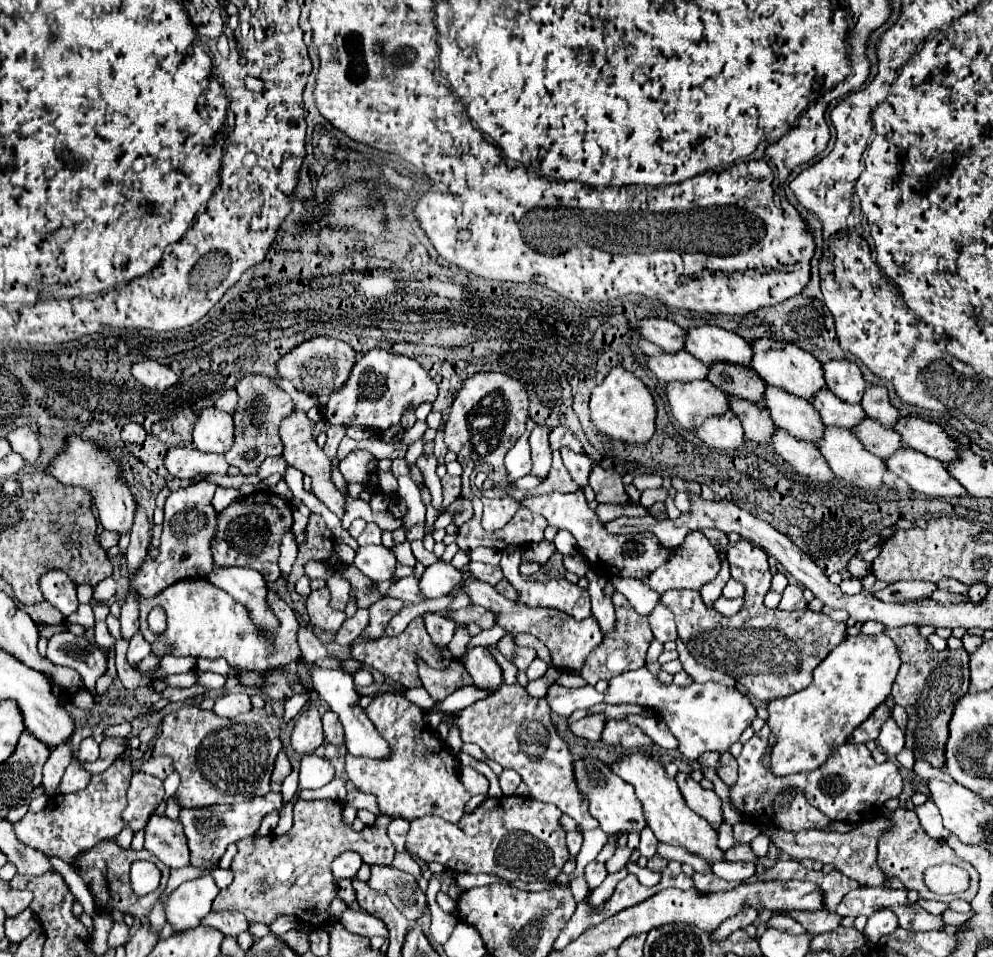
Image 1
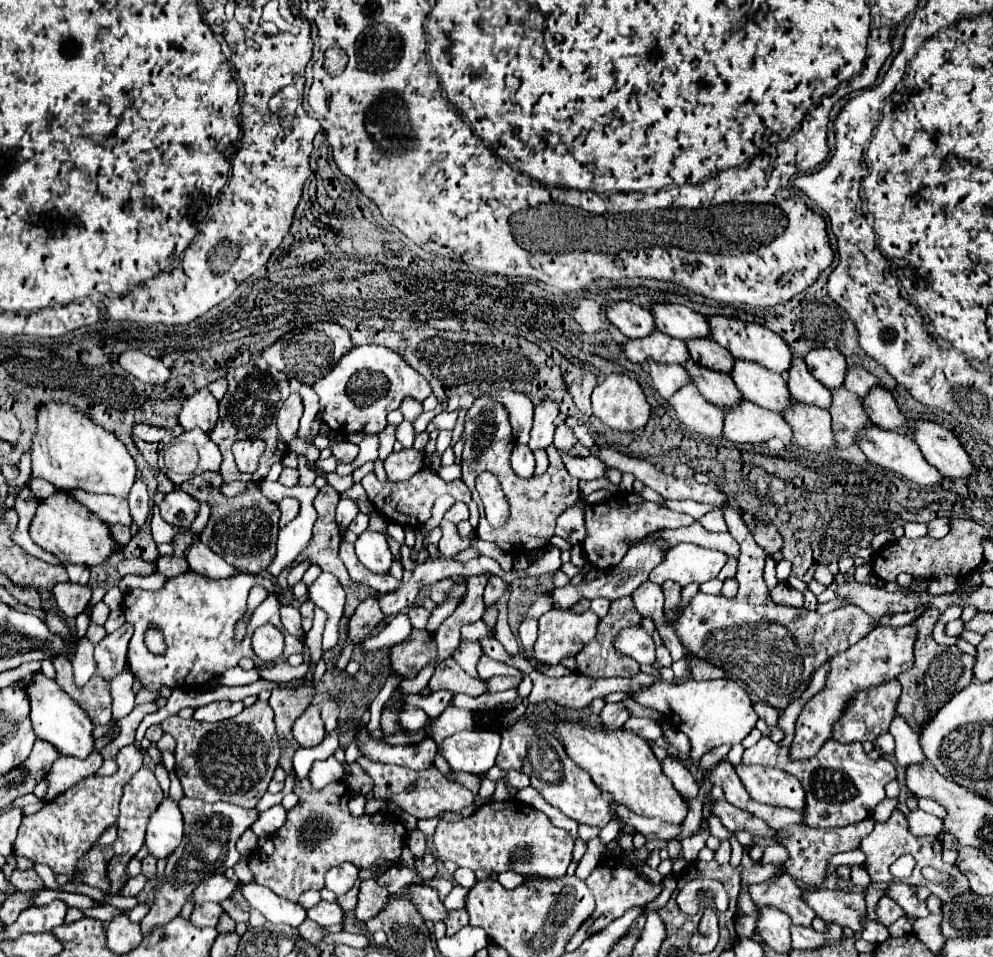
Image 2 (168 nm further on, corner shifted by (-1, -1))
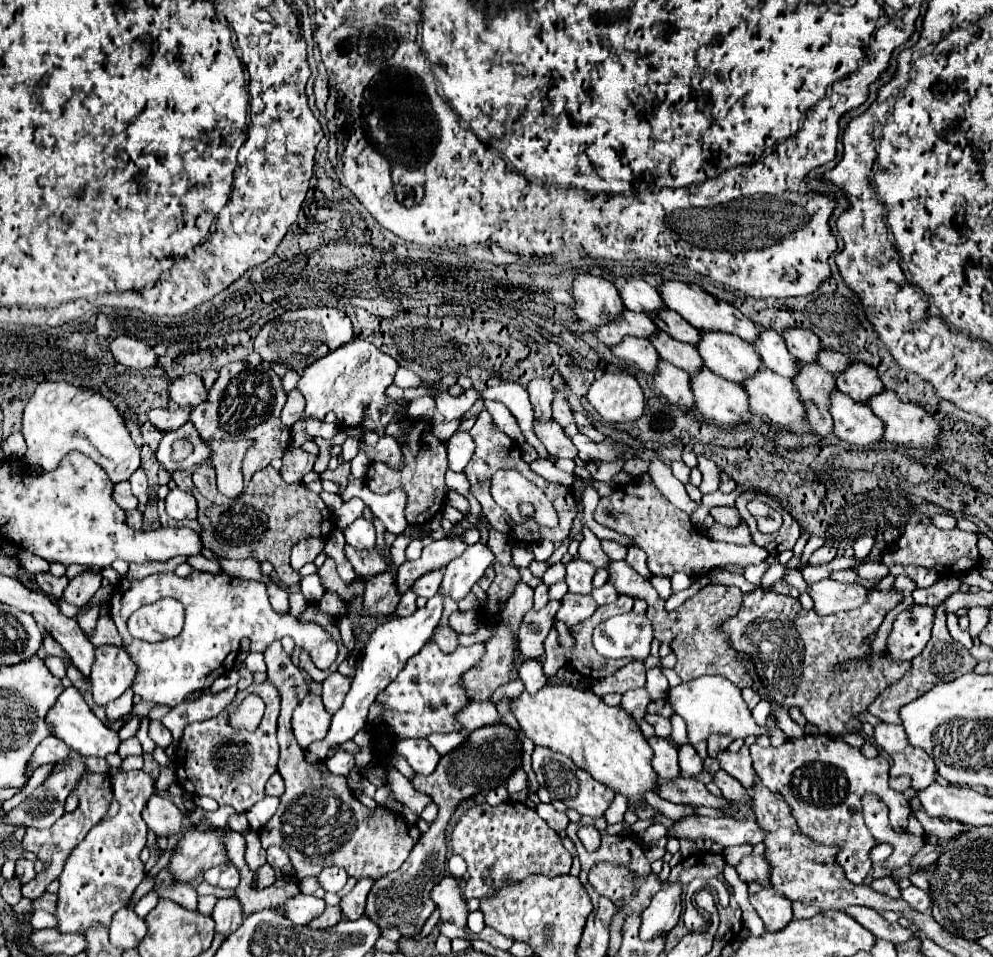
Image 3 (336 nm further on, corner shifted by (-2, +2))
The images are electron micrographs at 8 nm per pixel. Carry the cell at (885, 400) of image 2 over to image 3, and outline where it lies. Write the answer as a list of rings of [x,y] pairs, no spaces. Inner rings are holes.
[[[852,362],[846,370],[842,370],[842,374],[836,376],[836,386],[840,392],[858,402],[866,402],[870,396],[884,390],[876,370],[864,362]]]

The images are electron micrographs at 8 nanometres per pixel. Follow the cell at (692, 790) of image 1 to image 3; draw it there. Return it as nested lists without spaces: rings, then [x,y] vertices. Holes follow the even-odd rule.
[[[658,736],[648,738],[648,744],[650,744],[650,748],[654,750],[652,768],[656,770],[658,778],[672,780],[672,778],[680,776],[678,750],[674,748],[674,744],[672,744],[668,738],[658,738]]]

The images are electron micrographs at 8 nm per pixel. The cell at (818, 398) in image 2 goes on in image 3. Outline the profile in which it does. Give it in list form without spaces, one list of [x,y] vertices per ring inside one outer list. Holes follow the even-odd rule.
[[[760,328],[758,342],[752,342],[752,346],[758,352],[764,366],[786,378],[796,376],[796,358],[788,352],[784,338],[778,332]]]

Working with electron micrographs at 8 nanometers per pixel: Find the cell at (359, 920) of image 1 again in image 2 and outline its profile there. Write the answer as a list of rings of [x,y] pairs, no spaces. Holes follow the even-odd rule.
[[[321,901],[313,909],[309,909],[307,917],[317,921],[319,925],[343,925],[345,923],[343,909],[337,903],[327,903],[327,901]]]

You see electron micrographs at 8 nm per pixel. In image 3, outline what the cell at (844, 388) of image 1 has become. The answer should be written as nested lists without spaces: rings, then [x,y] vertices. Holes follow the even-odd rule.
[[[792,328],[792,330],[782,332],[782,338],[790,354],[794,354],[794,358],[804,360],[804,362],[816,362],[818,352],[822,350],[818,336],[814,336],[810,330]]]

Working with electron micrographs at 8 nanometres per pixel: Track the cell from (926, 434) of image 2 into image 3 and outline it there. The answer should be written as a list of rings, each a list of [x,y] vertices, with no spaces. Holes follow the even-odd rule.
[[[882,390],[882,394],[876,394],[866,404],[886,426],[886,442],[916,446],[922,450],[938,448],[940,426],[916,404],[900,402],[892,390]]]

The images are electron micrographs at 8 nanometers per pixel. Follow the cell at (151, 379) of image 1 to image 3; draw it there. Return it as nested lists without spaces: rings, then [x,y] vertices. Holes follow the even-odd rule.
[[[116,336],[110,344],[110,352],[112,356],[126,368],[134,368],[134,370],[144,370],[156,364],[156,354],[154,350],[136,338],[130,336]]]

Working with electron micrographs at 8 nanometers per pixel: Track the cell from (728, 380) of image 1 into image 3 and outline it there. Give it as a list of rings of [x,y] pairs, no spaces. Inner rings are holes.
[[[662,310],[662,314],[650,314],[648,318],[654,318],[654,324],[668,332],[672,338],[680,340],[680,342],[688,342],[688,344],[696,344],[698,342],[698,330],[694,326],[690,326],[680,314],[672,312],[672,310]]]

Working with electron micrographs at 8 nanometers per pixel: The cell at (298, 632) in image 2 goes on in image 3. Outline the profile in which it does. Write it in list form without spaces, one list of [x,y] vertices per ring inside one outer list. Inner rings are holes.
[[[274,580],[266,582],[266,590],[268,590],[268,596],[270,596],[272,608],[278,610],[280,614],[286,614],[288,612],[288,592],[284,588],[280,588]]]

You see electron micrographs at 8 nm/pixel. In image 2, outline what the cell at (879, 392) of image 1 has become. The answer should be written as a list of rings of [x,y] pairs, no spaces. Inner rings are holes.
[[[849,367],[847,377],[845,377],[845,387],[853,391],[859,399],[863,399],[865,393],[869,393],[869,389],[875,389],[877,385],[881,385],[881,381],[873,373],[861,367]]]

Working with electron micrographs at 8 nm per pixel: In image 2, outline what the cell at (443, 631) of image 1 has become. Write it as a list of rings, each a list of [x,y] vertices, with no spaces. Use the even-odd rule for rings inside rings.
[[[415,607],[409,611],[409,617],[411,617],[411,623],[415,629],[425,629],[425,625],[429,621],[429,611],[425,607]]]

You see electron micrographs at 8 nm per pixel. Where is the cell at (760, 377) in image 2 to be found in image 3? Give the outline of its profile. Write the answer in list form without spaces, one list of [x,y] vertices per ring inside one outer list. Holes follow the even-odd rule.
[[[702,330],[696,350],[714,374],[732,382],[742,382],[762,364],[760,356],[748,342],[742,342],[742,338],[736,338],[734,334],[722,334],[720,330]]]

